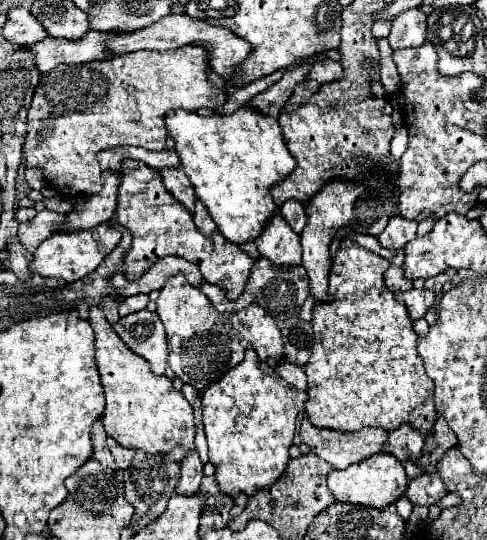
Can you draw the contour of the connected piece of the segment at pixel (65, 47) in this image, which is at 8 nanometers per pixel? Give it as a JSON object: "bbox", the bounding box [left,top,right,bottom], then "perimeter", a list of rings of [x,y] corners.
{"bbox":[26,31,112,73],"perimeter":[[[88,31],[88,35],[84,35],[84,39],[76,39],[76,41],[46,37],[44,41],[26,47],[26,51],[34,55],[38,71],[46,73],[62,63],[70,65],[70,63],[88,63],[94,59],[104,59],[104,55],[106,55],[104,41],[110,35],[112,33]]]}

